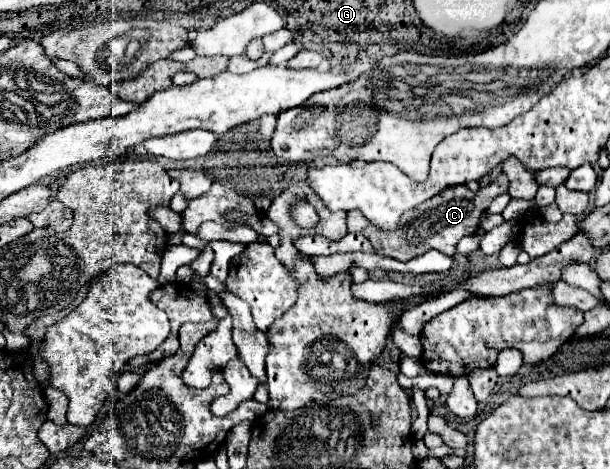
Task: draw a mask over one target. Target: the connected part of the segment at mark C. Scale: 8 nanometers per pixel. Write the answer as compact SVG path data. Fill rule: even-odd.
M502 172L494 182L490 182L488 186L480 188L478 192L472 192L468 190L466 186L454 186L454 188L446 188L444 192L440 192L438 196L426 200L424 204L420 204L418 208L406 212L402 216L402 224L398 224L398 228L394 232L382 232L378 228L374 228L364 216L362 212L358 210L352 210L348 212L348 232L358 232L358 234L364 234L374 250L380 254L380 256L390 256L390 258L396 258L396 260L410 260L410 258L416 258L432 248L436 248L438 252L442 254L448 254L452 256L456 252L456 244L462 236L468 236L472 232L478 230L478 224L480 224L480 218L482 214L486 212L486 208L490 206L490 202L502 194L502 192L508 192L508 176Z

